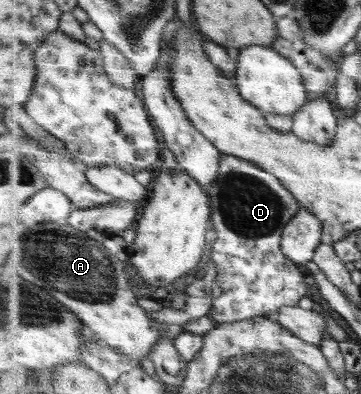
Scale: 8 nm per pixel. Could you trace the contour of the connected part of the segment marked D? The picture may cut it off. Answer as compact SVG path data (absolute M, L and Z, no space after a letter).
M224 154L220 174L217 181L207 187L213 207L214 228L218 238L213 244L212 260L217 265L216 290L223 291L214 300L214 306L209 315L194 319L185 325L185 331L205 337L218 325L235 323L256 317L274 317L283 306L295 307L303 297L307 297L309 285L305 281L305 272L299 265L287 258L282 249L282 239L286 227L300 214L302 205L293 195L290 188L285 187L277 175L254 161L240 158L236 155Z

